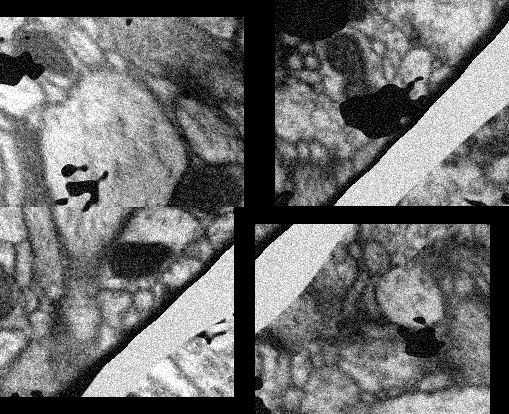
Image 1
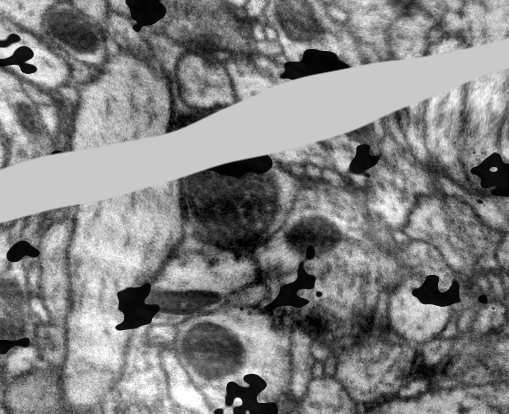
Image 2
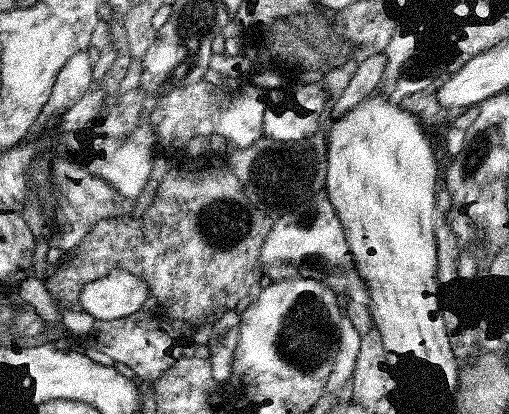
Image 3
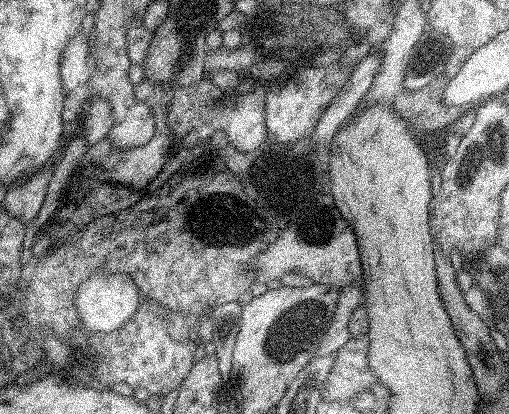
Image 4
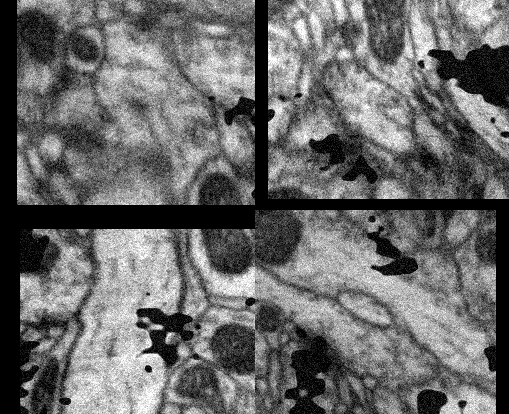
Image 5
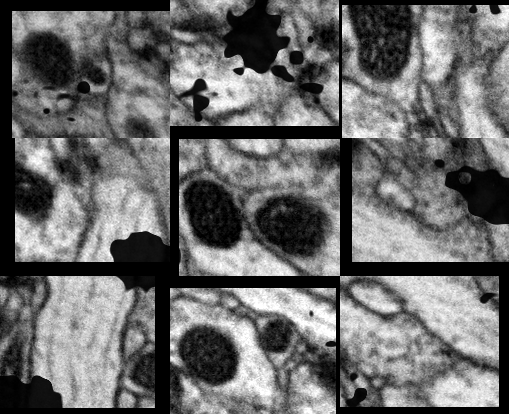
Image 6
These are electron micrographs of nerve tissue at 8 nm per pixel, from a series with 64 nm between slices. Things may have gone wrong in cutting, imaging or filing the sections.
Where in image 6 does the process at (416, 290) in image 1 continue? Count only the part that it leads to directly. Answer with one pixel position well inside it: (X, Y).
(372, 296)

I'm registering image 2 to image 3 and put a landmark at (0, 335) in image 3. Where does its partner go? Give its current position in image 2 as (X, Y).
(508, 370)

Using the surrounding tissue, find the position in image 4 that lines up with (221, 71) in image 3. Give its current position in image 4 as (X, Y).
(218, 66)

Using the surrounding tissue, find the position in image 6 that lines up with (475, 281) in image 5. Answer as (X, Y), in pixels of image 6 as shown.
(507, 246)

